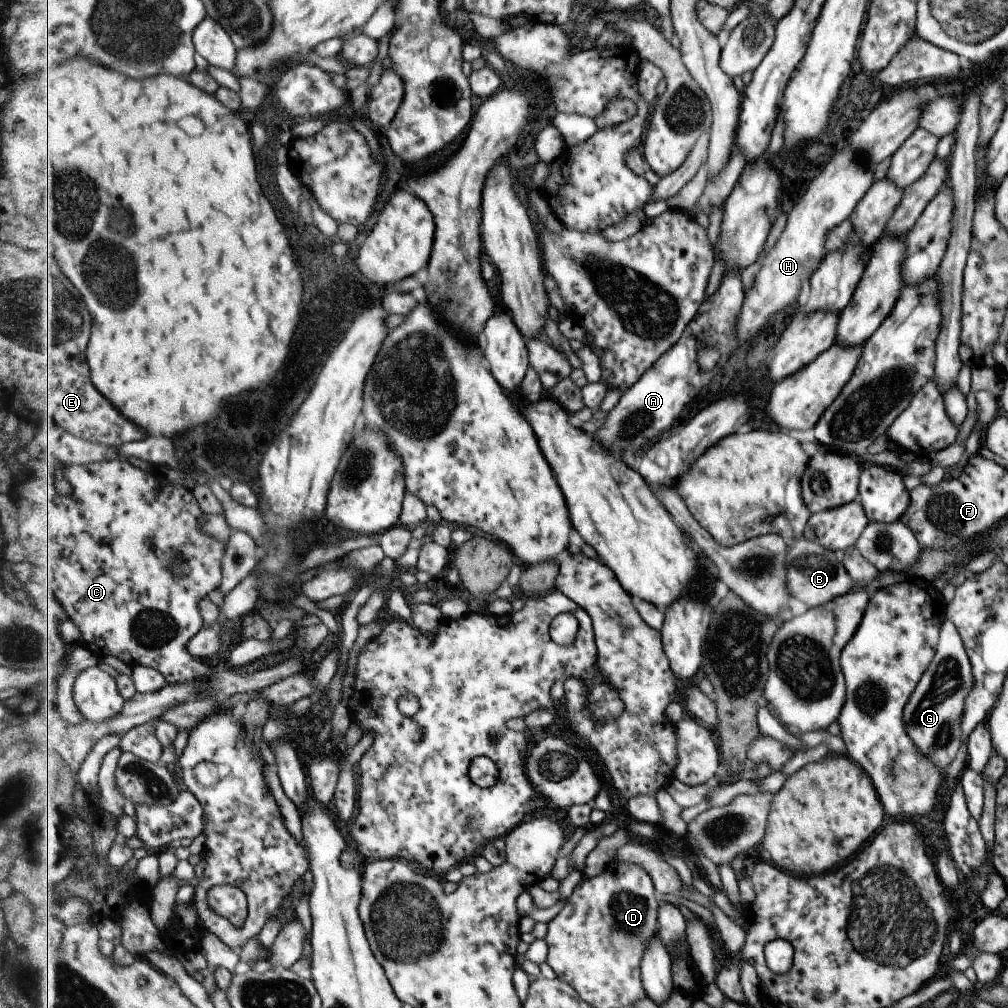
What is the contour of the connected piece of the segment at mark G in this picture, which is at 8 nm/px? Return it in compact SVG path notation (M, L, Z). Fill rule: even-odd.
M946 618L941 625L935 650L927 670L923 672L907 699L902 710L902 721L905 734L912 740L915 748L921 751L939 772L944 773L955 758L961 743L960 716L964 707L964 696L972 687L972 674L961 637Z

